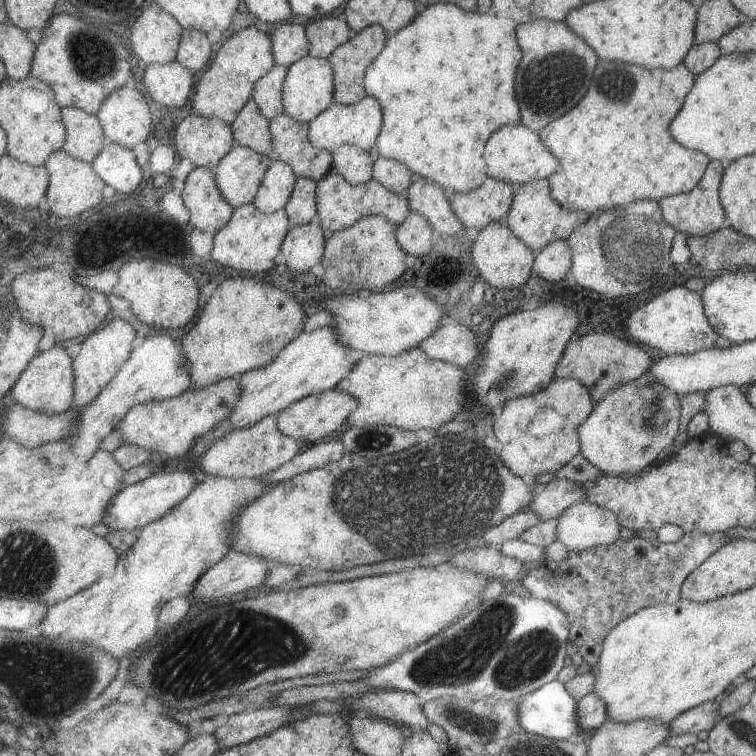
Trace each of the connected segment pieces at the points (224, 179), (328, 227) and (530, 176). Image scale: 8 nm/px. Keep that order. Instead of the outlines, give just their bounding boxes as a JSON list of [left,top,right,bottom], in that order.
[[216,144,274,208],[317,170,411,234],[482,124,560,185]]

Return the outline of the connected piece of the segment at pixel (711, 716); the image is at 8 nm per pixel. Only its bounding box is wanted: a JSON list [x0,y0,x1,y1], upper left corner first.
[668,701,718,735]

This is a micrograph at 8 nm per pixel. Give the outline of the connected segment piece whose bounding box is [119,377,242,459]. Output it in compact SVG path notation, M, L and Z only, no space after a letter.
M239 377L223 379L207 387L191 388L179 397L136 405L119 424L126 445L136 445L172 459L187 457L195 442L227 421L242 398Z

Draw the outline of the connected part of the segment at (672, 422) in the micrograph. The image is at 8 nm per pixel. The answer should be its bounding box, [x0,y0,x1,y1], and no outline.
[577,373,679,476]

